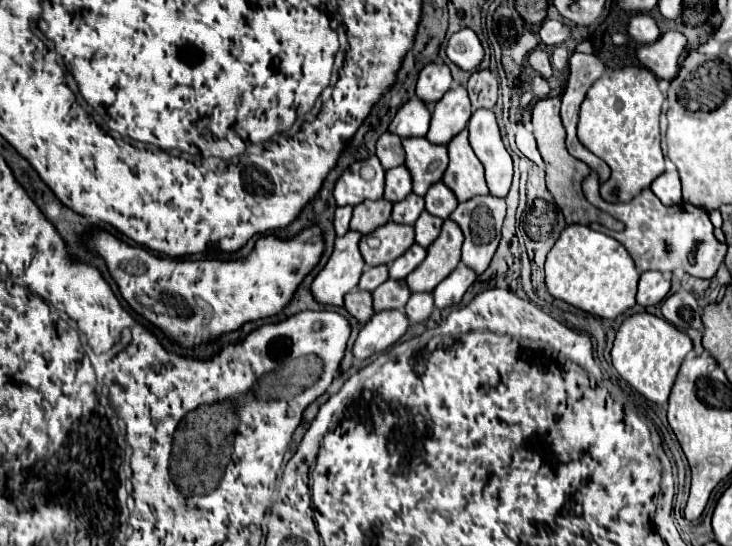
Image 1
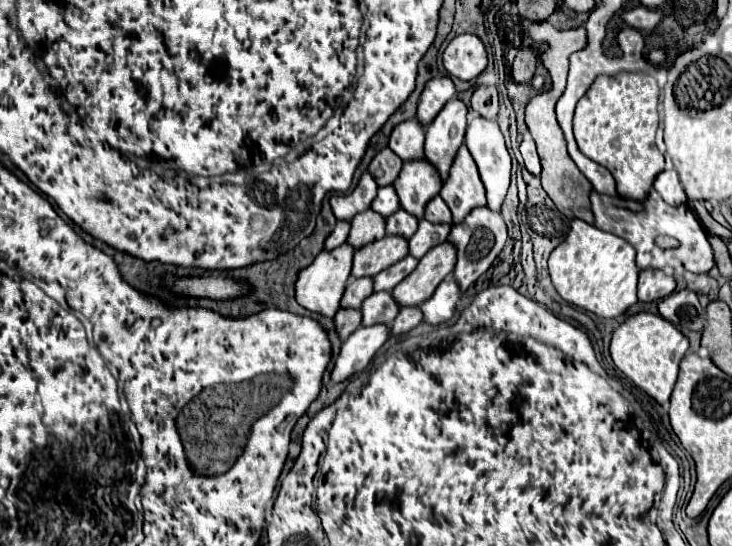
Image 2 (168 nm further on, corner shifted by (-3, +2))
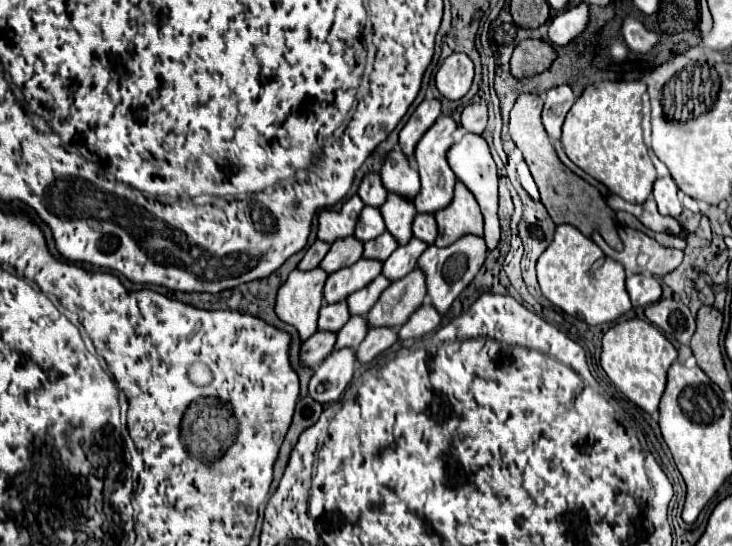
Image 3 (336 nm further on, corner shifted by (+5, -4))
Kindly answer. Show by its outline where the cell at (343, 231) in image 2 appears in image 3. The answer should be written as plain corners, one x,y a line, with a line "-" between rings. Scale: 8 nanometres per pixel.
314,241
308,249
306,249
306,253
304,253
304,257
300,259
300,263
298,263
298,269
302,269
302,271
310,271
310,269
316,269
318,267
318,263
322,261
322,257
326,255
326,251
330,249
330,245
328,243
322,243
322,241

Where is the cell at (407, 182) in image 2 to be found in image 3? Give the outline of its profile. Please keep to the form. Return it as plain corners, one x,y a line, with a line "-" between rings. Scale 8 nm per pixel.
388,195
386,203
380,207
386,231
396,237
398,245
406,245
412,239
412,219
416,215
414,203
398,197
398,195

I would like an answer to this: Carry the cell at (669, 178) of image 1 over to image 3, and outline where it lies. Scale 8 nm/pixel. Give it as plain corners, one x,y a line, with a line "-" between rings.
672,177
656,179
656,183
654,183
654,199
656,199
658,211
662,215
678,217
682,213
682,205
680,205
676,193
678,193
678,187
676,187

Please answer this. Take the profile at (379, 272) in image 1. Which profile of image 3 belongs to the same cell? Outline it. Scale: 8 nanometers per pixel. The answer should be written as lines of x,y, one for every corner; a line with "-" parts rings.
344,301
334,303
334,305
324,305
320,309
320,317
318,317
318,331
336,333
338,329
342,329
346,325
348,319
350,319
350,315
348,315
348,307

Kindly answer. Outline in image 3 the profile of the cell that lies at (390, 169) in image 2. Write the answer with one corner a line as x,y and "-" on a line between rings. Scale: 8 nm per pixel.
370,173
360,183
358,195
364,201
364,205
368,205
368,207
382,207
384,201
386,201
386,197
388,197
388,191
384,189
384,185
380,181
380,175

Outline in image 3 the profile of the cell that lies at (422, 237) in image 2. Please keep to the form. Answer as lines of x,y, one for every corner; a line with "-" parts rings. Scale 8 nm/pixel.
412,239
408,245
404,247
398,247
386,261
384,261
384,267
382,267
382,275
388,279
388,281
398,281
402,277
406,277
410,271
416,269
416,259
422,255
422,251
426,249
428,245
422,243
420,239

